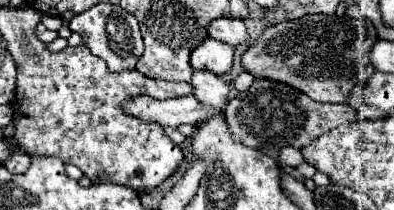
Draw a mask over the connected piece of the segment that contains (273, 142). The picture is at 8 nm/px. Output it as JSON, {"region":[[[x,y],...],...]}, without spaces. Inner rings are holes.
{"region":[[[256,78],[254,84],[246,90],[236,94],[226,106],[226,124],[232,134],[234,142],[240,142],[248,148],[304,148],[312,144],[318,136],[324,132],[356,120],[358,112],[356,108],[350,108],[350,104],[322,104],[314,102],[306,94],[290,88],[288,84],[276,82],[276,80],[266,80],[266,78]]]}

